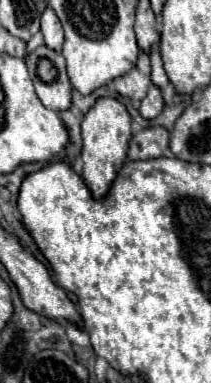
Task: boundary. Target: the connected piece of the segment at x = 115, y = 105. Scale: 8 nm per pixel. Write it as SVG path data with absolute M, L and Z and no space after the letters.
M103 96L99 98L89 114L85 114L81 122L81 134L83 134L83 150L81 150L81 160L83 160L83 180L91 188L95 198L103 198L105 192L109 190L115 174L127 160L127 142L131 138L131 116L117 98Z

